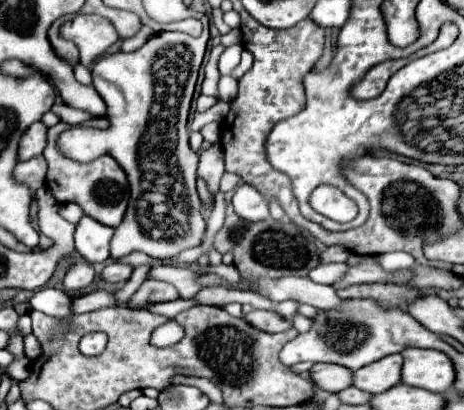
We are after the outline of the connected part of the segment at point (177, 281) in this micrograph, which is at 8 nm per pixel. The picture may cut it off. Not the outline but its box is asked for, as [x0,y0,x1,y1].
[149,266,201,300]

